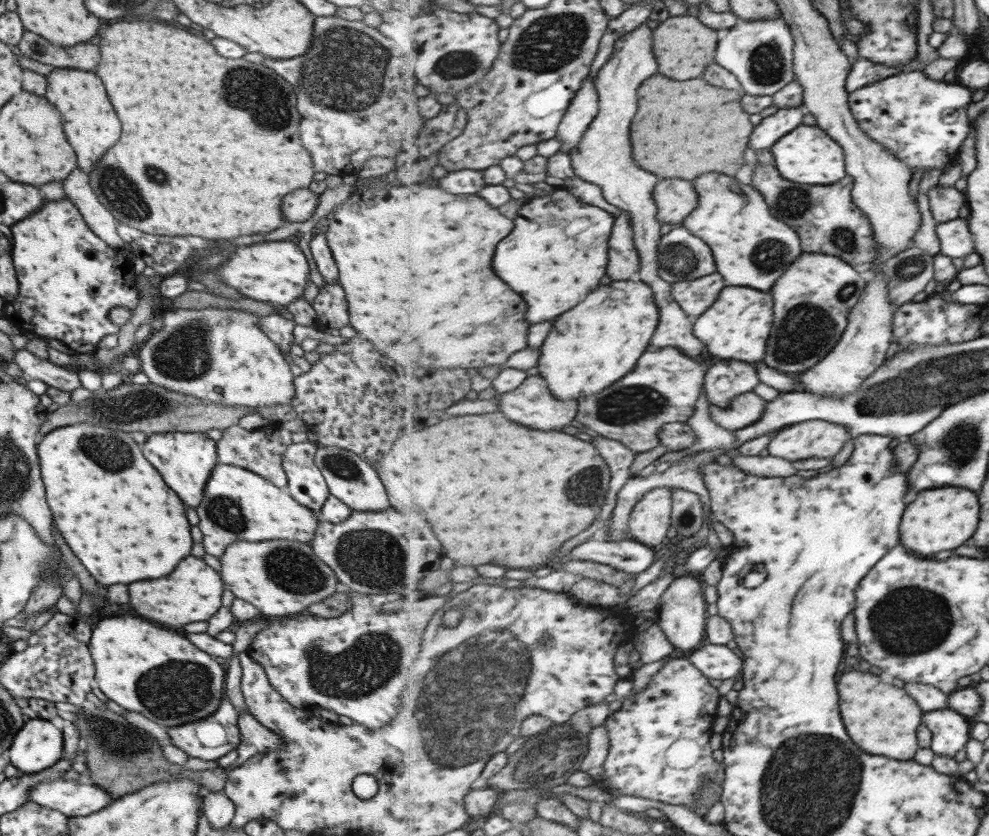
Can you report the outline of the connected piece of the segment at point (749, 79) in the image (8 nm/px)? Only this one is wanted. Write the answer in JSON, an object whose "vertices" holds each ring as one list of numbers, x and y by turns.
{"vertices":[[783,16,779,19,745,21,719,33,715,60,737,75,744,95,774,96,775,92,796,80,795,46,795,33,787,26]]}

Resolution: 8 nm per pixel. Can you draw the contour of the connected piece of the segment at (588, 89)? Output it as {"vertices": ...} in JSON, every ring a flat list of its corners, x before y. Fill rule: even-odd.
{"vertices":[[591,74,577,91,576,97,569,105,568,113,561,121,557,137,562,140,561,152,571,154,581,142,586,130,591,126,600,111,600,94,595,77]]}

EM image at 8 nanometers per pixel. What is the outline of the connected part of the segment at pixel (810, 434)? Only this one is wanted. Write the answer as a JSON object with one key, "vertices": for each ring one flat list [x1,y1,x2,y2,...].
{"vertices":[[807,421,781,429,769,443,769,454,801,460,833,458,851,440,851,432,841,424,827,421]]}

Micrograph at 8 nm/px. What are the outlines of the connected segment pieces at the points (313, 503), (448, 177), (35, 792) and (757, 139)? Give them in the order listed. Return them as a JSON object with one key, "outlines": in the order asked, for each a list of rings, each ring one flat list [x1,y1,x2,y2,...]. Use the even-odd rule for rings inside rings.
{"outlines":[[[291,443,282,454,282,469,286,476,289,496,309,508,313,514,320,514,321,507,330,496,324,478,314,463,317,443]],[[458,170,450,173,439,173,435,183,451,194,477,195,480,190,487,186,483,171]],[[50,780,38,782,29,792,28,801,58,810,66,817,87,816,105,808,111,794,88,781]],[[801,107,784,108,773,114,765,114,753,131,751,148,755,152,765,148,771,149,781,136,803,125,805,114,806,112]]]}

